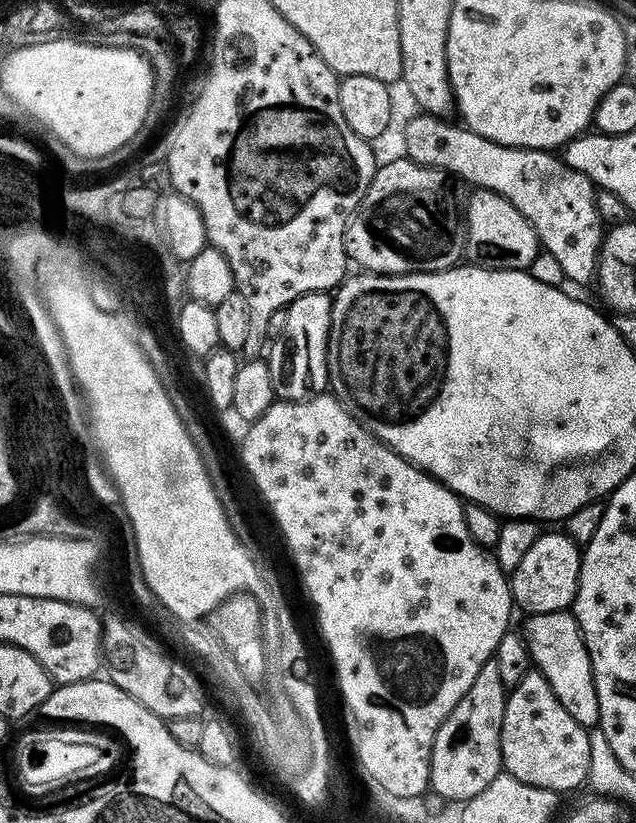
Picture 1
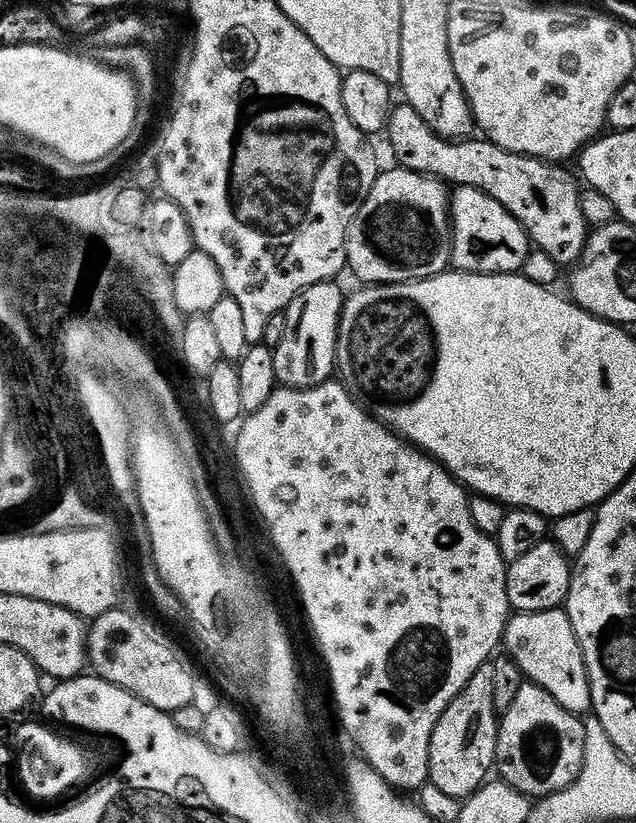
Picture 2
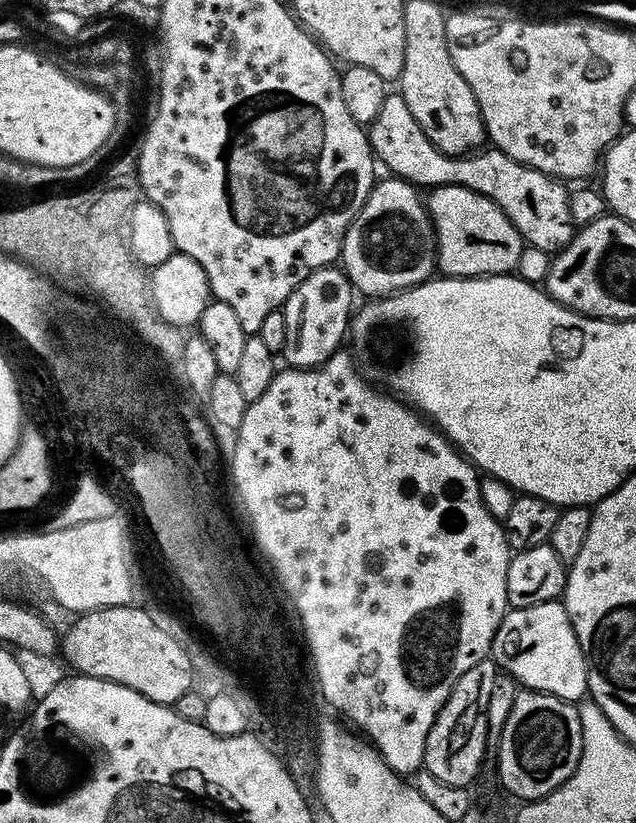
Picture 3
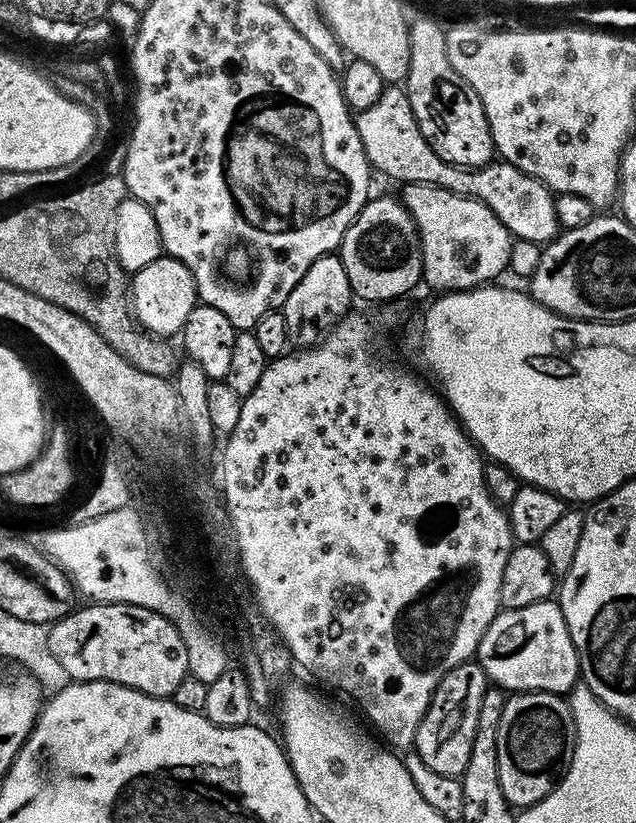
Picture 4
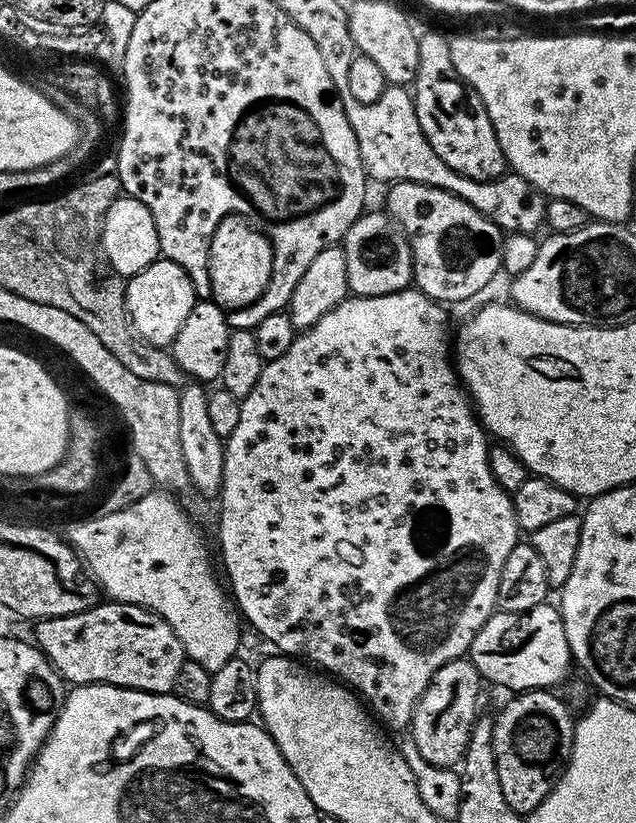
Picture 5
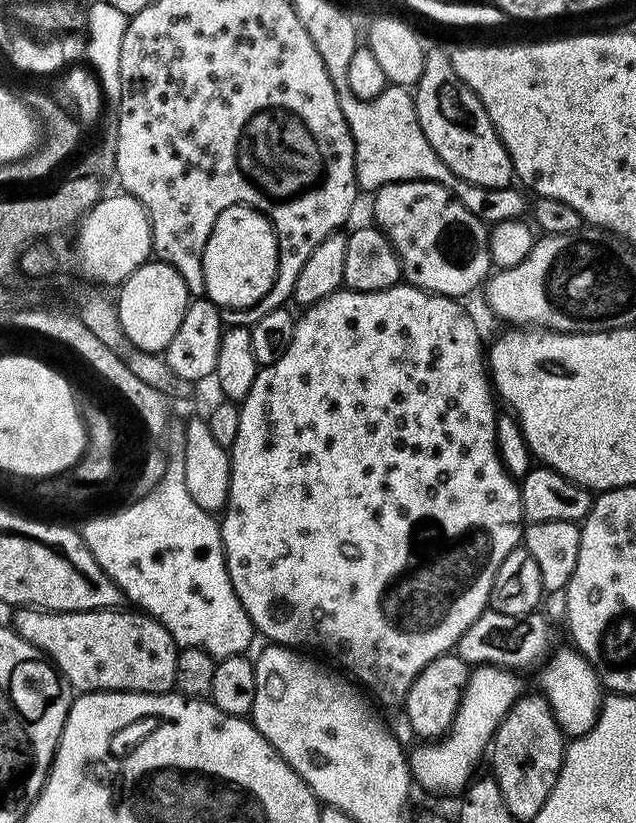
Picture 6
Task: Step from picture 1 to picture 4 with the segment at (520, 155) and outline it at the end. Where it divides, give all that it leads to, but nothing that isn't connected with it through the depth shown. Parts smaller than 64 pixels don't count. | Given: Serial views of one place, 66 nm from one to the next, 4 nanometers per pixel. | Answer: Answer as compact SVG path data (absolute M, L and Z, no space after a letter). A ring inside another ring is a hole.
M385 87L378 102L355 113L354 119L369 165L379 175L381 172L392 180L400 180L401 185L437 184L460 196L480 200L490 206L494 214L498 214L498 222L502 222L502 226L506 226L506 230L517 240L529 240L543 246L549 240L555 240L561 231L556 213L556 196L552 189L538 178L518 170L518 166L493 162L481 168L459 168L457 164L438 158L430 142L422 138L422 130L418 130L414 110L410 110L410 98L403 87Z

